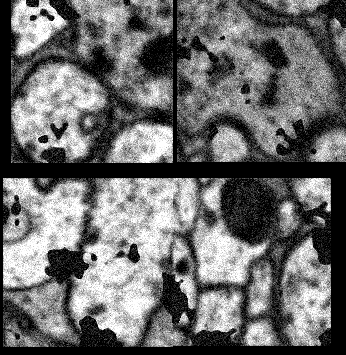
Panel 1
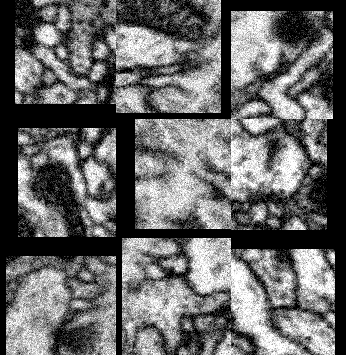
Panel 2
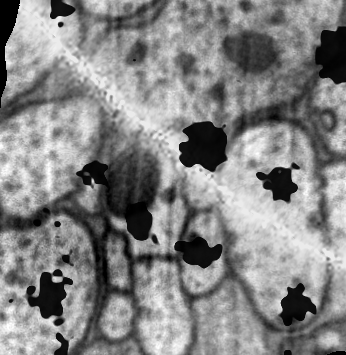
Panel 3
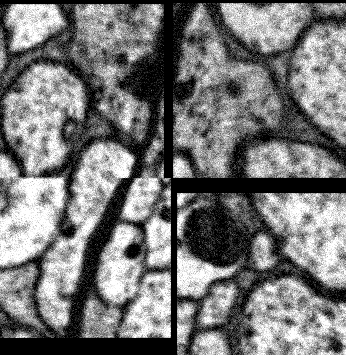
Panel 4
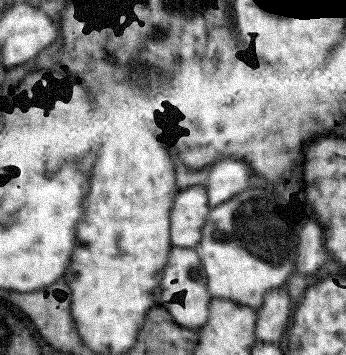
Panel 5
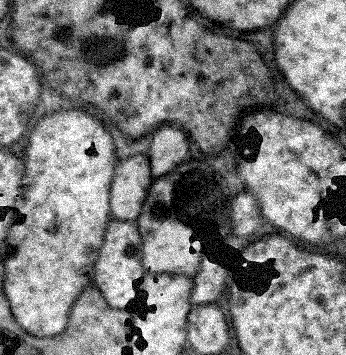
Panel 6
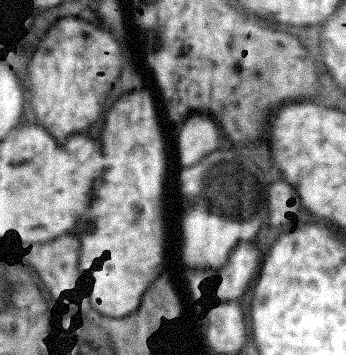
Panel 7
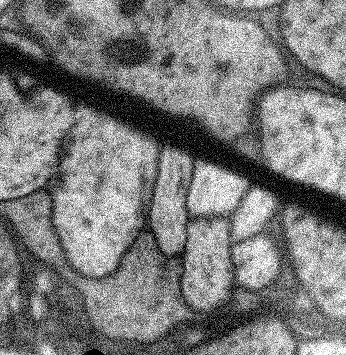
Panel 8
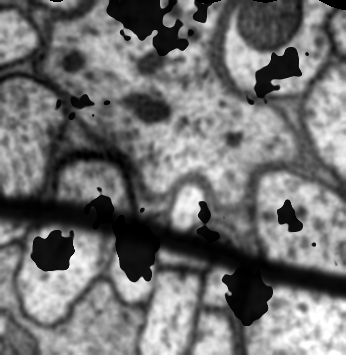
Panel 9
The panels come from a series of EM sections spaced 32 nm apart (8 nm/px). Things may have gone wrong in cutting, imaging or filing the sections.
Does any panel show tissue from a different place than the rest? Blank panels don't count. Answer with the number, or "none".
2

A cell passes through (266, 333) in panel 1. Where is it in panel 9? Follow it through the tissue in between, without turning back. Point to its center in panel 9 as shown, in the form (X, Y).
(214, 346)

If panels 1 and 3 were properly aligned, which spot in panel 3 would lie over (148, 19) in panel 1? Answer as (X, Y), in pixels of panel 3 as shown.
(263, 13)

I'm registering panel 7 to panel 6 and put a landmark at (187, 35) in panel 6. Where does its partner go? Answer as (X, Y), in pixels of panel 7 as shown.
(224, 23)

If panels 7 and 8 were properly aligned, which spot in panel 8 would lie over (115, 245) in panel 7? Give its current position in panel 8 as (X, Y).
(89, 200)

